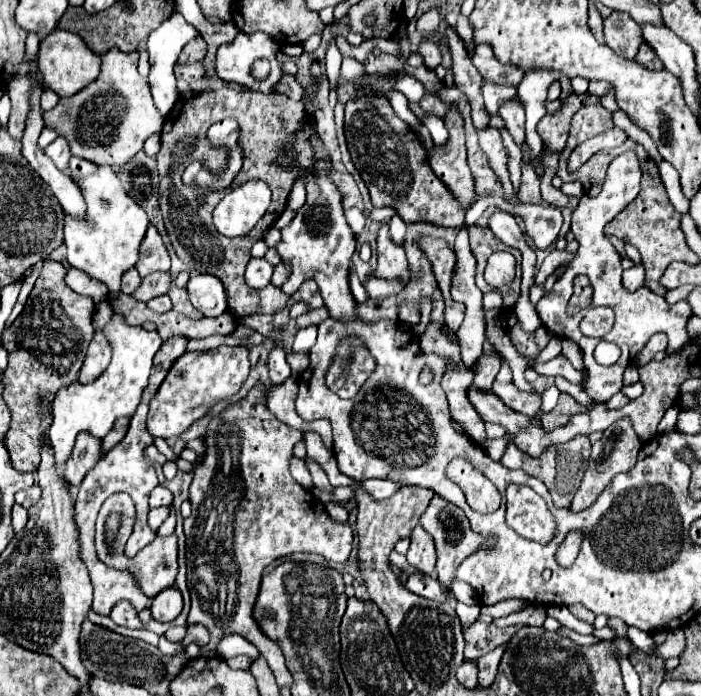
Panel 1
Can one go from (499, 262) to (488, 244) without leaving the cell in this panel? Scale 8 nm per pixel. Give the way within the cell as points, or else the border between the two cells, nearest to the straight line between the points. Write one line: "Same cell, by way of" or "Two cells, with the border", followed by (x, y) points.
Two cells, with the border (495, 289), (493, 286), (490, 286), (490, 284), (488, 284), (485, 281), (484, 270), (486, 269), (489, 257), (493, 253), (499, 251), (508, 252)

